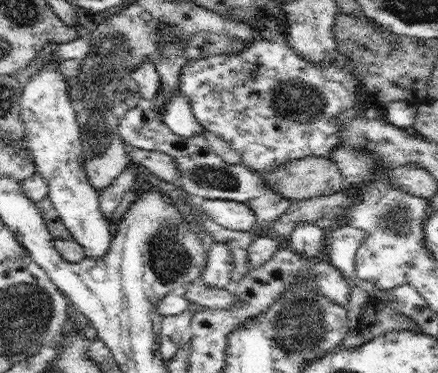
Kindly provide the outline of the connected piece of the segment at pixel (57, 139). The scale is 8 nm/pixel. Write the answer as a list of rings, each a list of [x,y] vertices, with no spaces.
[[[52,60],[26,85],[20,94],[19,118],[25,125],[25,143],[35,163],[35,172],[48,184],[51,199],[63,226],[83,248],[87,258],[103,258],[111,247],[113,228],[101,212],[99,191],[90,183],[84,167],[77,106],[68,95],[67,83],[58,72],[61,60]]]

